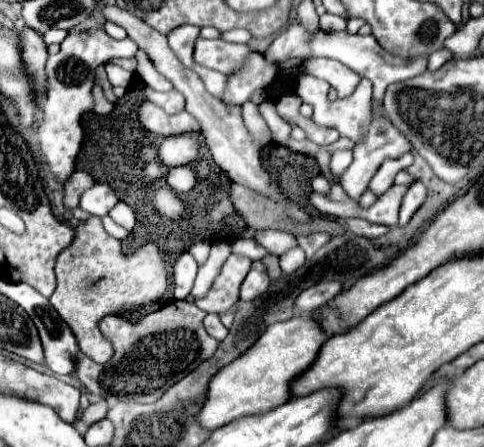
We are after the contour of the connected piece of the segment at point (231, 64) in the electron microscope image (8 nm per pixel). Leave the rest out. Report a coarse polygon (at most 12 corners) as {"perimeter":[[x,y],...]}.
{"perimeter":[[199,38],[195,62],[225,76],[245,64],[251,50]]}

